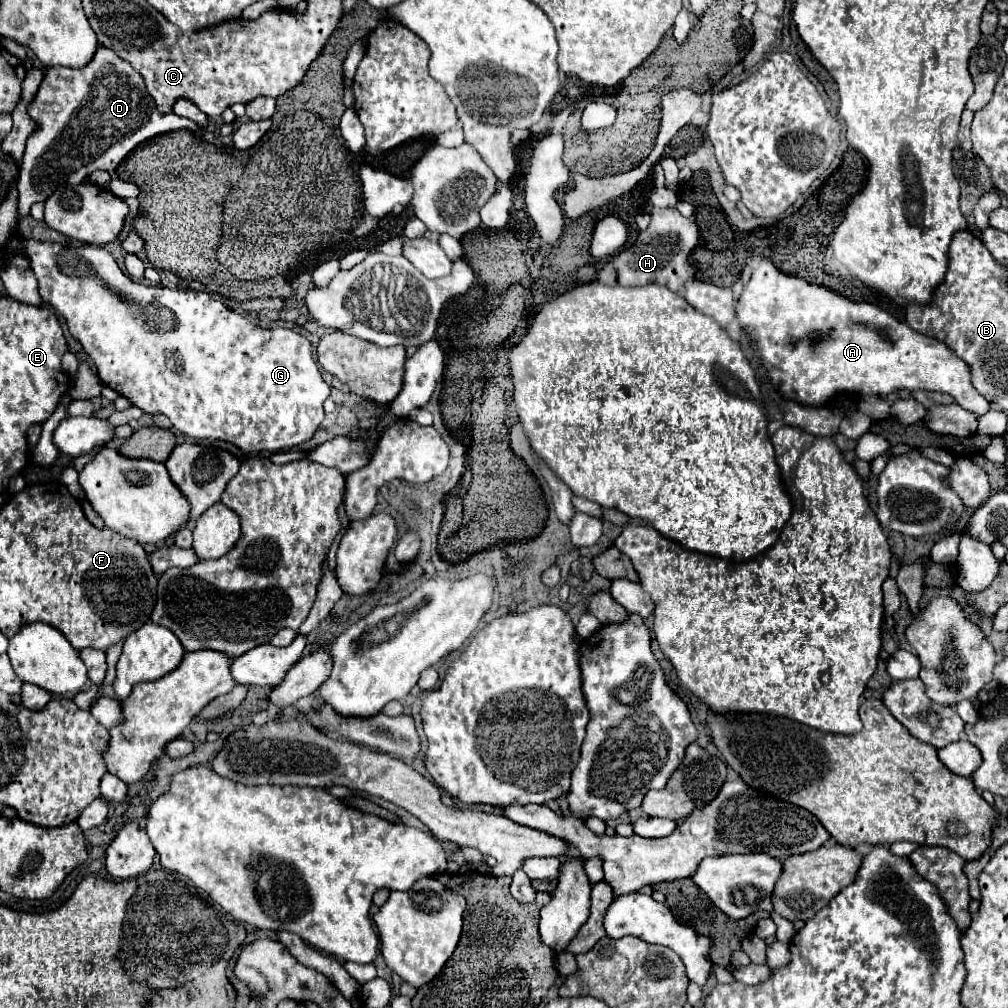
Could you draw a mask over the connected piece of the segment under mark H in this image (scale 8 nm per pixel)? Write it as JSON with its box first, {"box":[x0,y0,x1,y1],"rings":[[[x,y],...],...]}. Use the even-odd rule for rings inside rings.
{"box":[597,208,699,292],"rings":[[[653,208],[651,224],[643,230],[637,242],[609,260],[597,276],[601,284],[619,284],[619,286],[647,286],[661,284],[673,292],[679,292],[695,276],[695,268],[689,262],[691,252],[699,244],[699,228],[693,218],[683,218],[677,208]]]}

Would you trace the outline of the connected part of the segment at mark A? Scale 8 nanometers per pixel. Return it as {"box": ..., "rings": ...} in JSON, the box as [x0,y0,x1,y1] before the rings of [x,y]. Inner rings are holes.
{"box":[737,258,989,416],"rings":[[[767,258],[759,260],[757,268],[753,270],[751,280],[737,302],[737,316],[741,328],[751,336],[761,364],[769,370],[773,388],[783,398],[795,400],[799,396],[799,402],[803,404],[821,406],[831,396],[845,390],[861,392],[863,396],[885,396],[895,390],[935,390],[953,396],[957,404],[975,412],[977,416],[983,416],[989,410],[987,398],[983,398],[971,384],[971,370],[967,362],[961,362],[961,358],[953,354],[945,342],[915,332],[905,322],[897,320],[875,304],[853,302],[823,286],[815,286],[803,278],[783,274]]]}

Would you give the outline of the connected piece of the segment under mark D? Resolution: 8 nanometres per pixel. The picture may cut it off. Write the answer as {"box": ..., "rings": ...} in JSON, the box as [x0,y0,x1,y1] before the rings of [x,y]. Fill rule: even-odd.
{"box":[17,46,199,216],"rings":[[[103,46],[93,56],[93,62],[85,68],[47,68],[35,98],[29,102],[27,114],[35,120],[35,132],[27,140],[17,182],[19,216],[27,216],[33,202],[45,202],[61,184],[81,184],[93,170],[115,170],[117,162],[121,162],[133,148],[157,134],[179,128],[199,128],[195,122],[177,114],[161,114],[145,90],[143,78],[113,50]]]}

